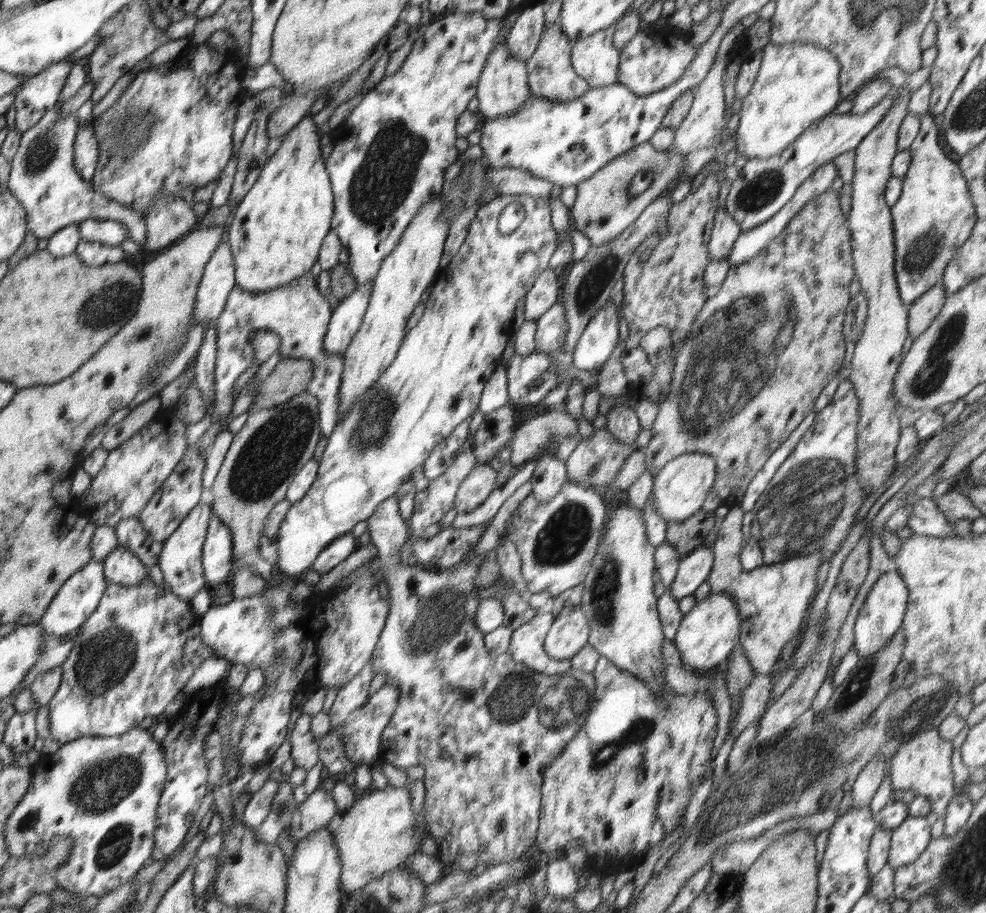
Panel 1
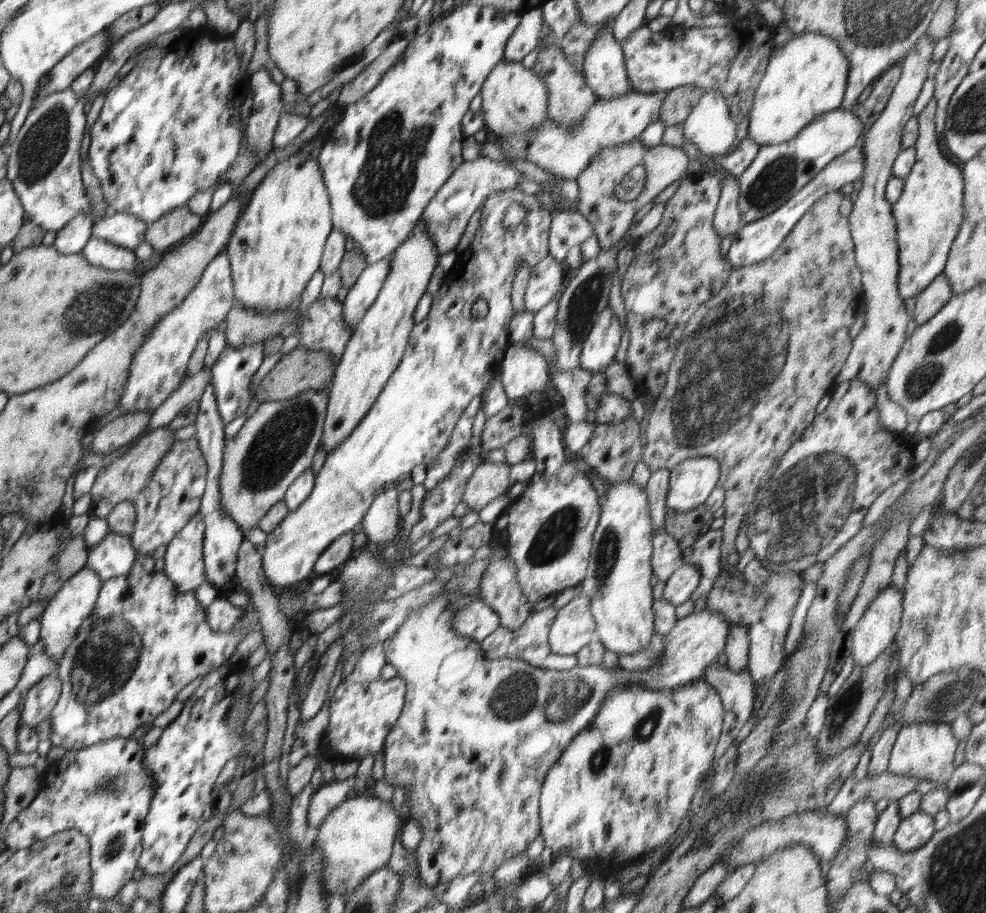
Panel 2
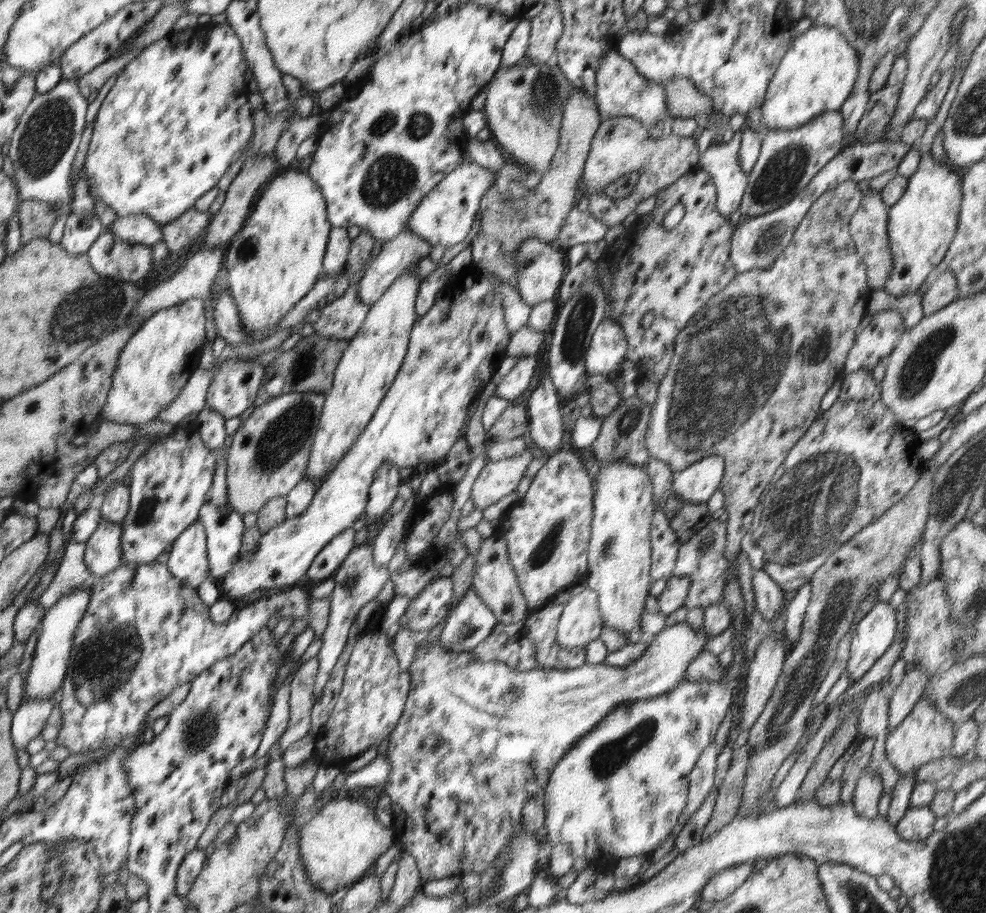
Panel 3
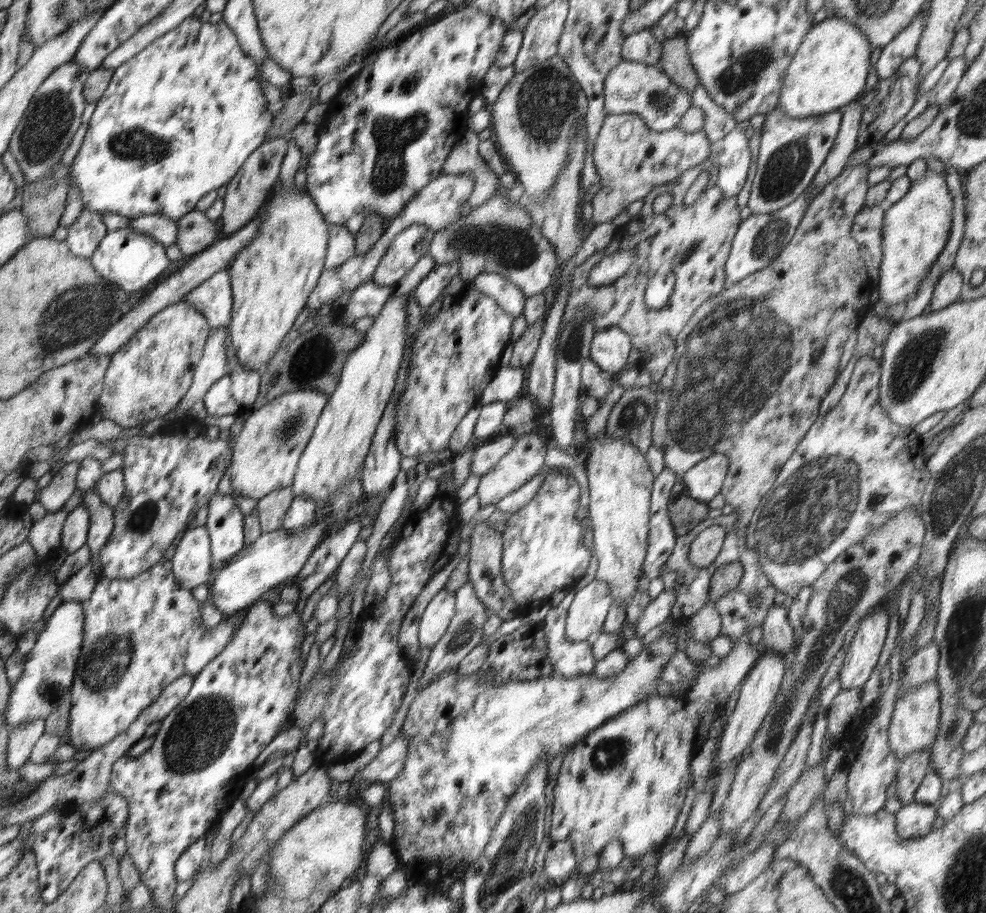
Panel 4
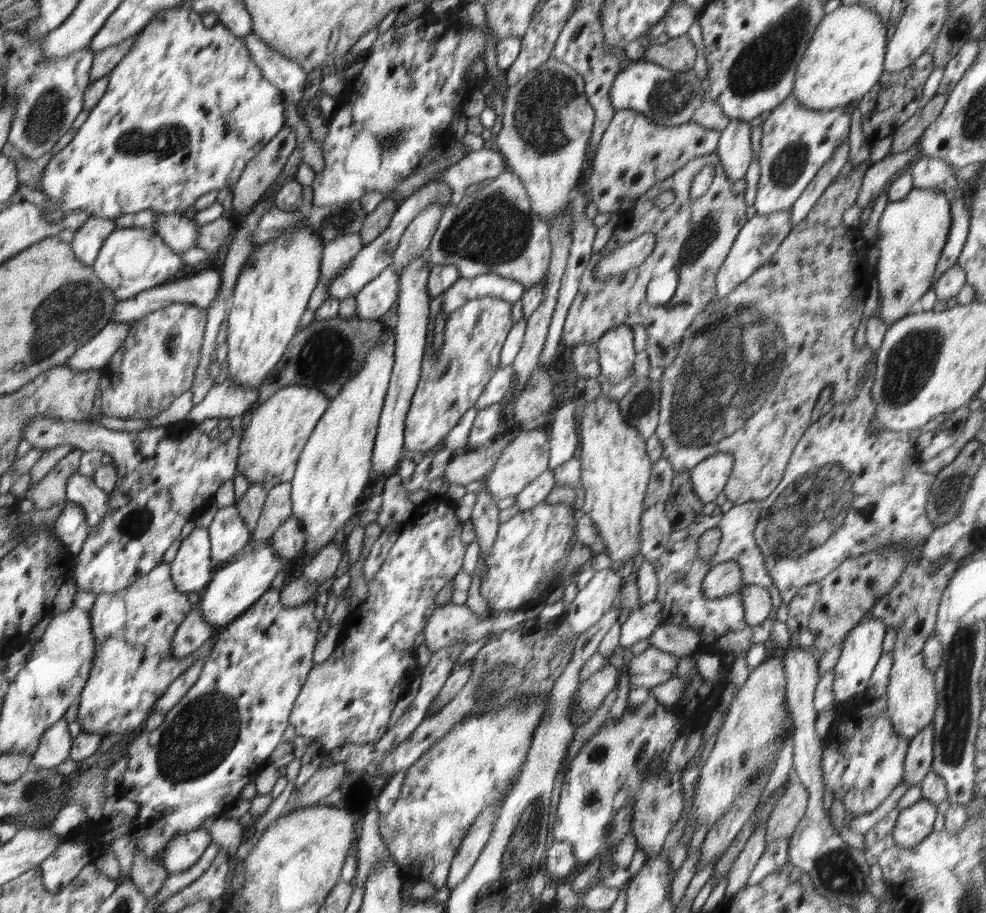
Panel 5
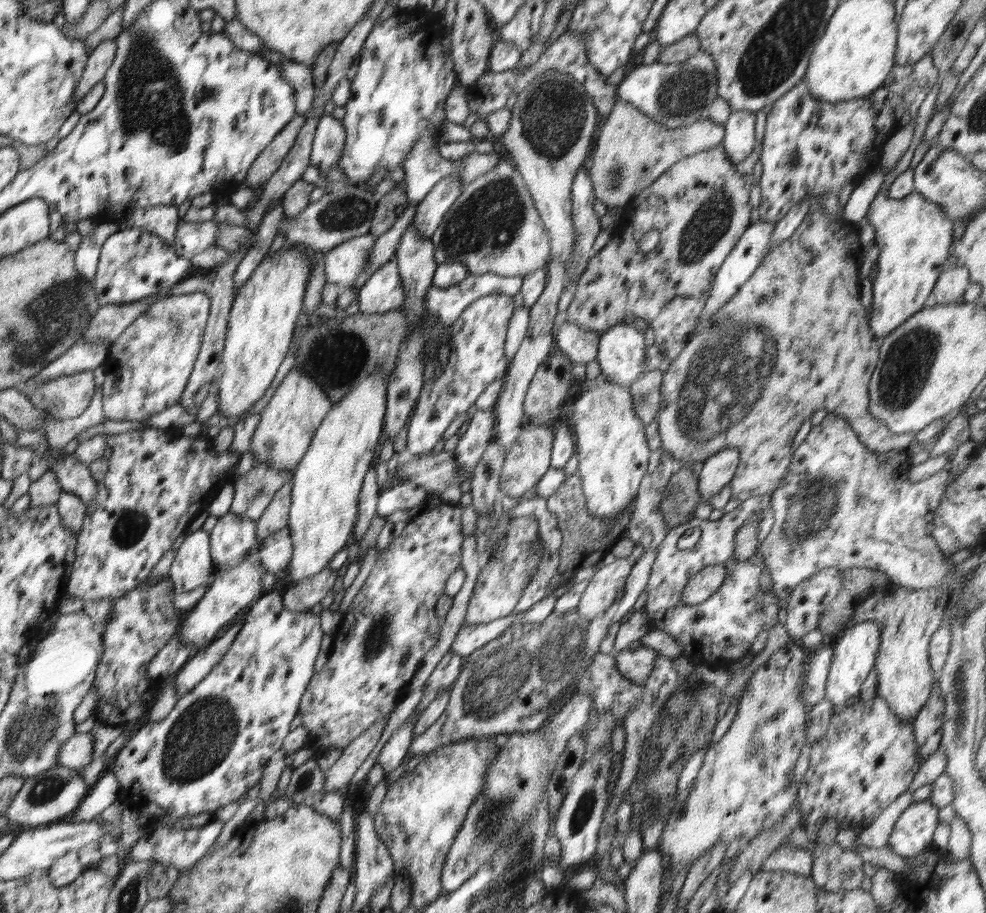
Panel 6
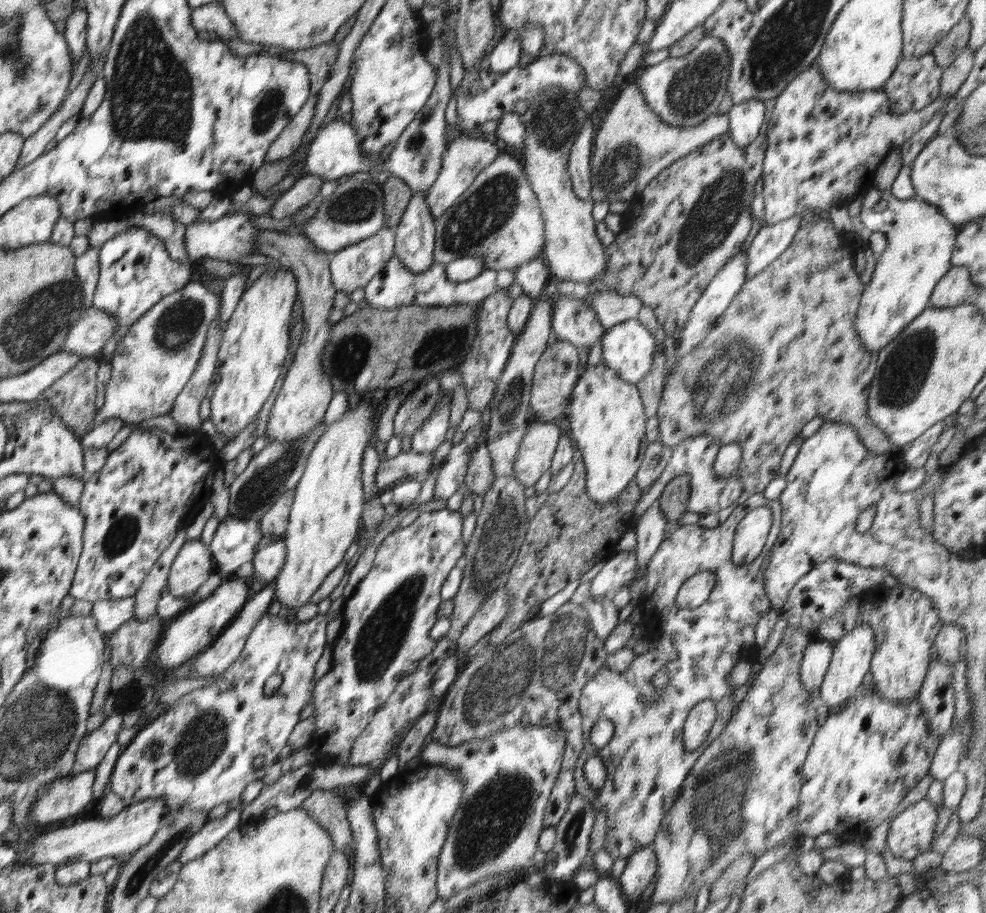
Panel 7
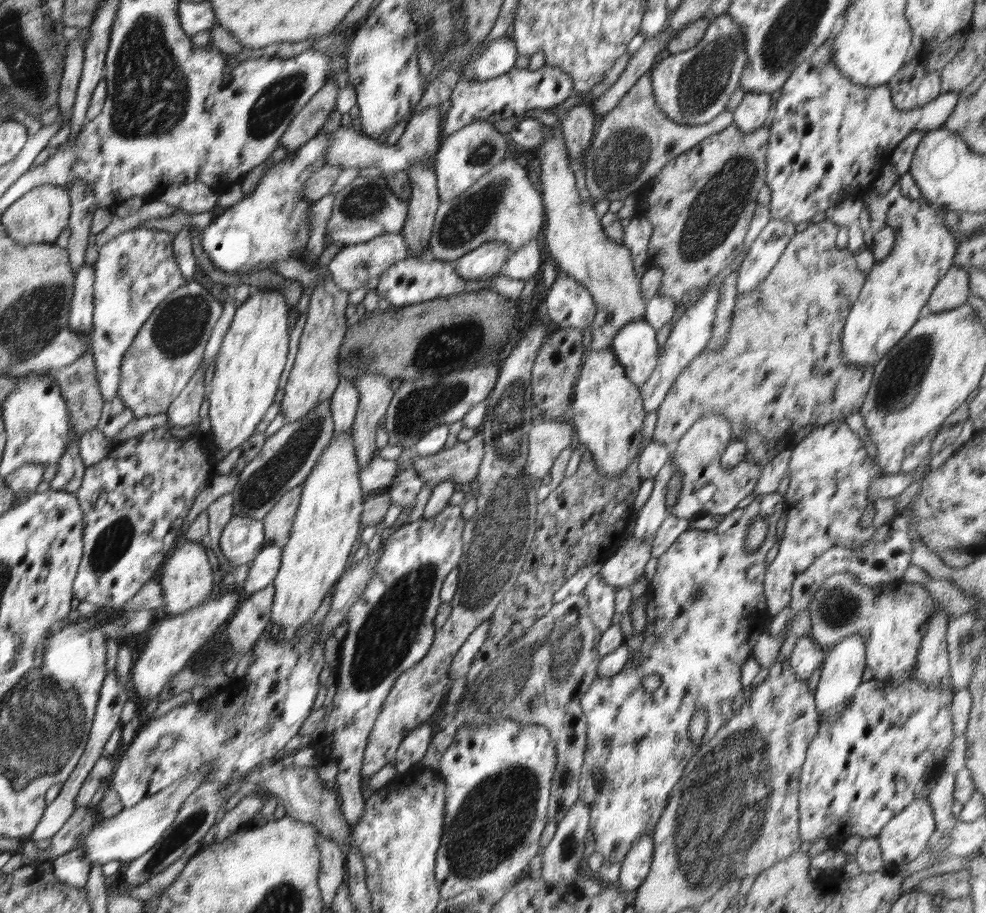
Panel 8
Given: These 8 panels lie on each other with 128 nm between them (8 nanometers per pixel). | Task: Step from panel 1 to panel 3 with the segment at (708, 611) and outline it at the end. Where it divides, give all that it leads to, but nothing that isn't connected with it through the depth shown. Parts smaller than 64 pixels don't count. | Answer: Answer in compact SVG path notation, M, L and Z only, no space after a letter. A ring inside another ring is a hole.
M686 623L674 624L674 626L666 627L648 643L648 649L642 653L642 657L638 661L624 668L612 668L602 663L586 663L584 666L574 669L558 670L540 667L536 670L528 670L528 672L516 672L502 662L480 662L474 658L472 650L462 652L462 654L448 652L448 650L440 648L440 641L434 642L432 646L424 646L422 640L425 637L426 635L421 635L417 638L418 648L416 648L414 660L407 670L407 674L411 676L409 693L402 716L390 734L387 758L389 758L391 771L384 785L381 786L382 791L386 792L391 800L393 820L390 828L395 832L395 842L402 843L404 854L415 858L424 884L454 875L463 876L471 872L480 875L482 871L486 871L497 854L506 848L512 834L521 832L521 830L537 832L543 826L545 788L556 763L588 732L594 730L600 724L600 720L610 714L617 706L640 699L649 699L672 690L682 680L688 665L702 653L704 644L709 639L703 629L696 632L694 628L686 626Z

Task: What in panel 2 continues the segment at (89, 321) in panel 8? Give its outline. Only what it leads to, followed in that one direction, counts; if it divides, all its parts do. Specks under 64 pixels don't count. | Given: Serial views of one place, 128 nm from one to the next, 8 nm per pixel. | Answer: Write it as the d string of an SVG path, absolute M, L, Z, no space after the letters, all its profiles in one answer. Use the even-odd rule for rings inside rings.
M83 212L72 219L64 228L57 231L57 238L53 246L58 250L58 253L66 255L81 253L81 251L91 240L92 225L95 218Z

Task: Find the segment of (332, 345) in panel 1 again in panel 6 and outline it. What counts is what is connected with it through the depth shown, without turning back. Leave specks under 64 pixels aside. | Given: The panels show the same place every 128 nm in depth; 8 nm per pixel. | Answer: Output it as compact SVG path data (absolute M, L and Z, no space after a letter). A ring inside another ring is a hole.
M452 175L440 180L421 201L417 202L413 226L420 236L431 238L446 211L463 190L460 177Z

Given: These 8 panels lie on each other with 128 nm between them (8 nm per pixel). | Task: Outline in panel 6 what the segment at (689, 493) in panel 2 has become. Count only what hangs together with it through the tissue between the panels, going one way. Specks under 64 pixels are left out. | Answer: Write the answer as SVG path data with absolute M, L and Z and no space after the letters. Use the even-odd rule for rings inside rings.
M737 447L725 448L703 462L702 468L696 471L697 489L702 502L706 503L711 496L728 487L738 463Z

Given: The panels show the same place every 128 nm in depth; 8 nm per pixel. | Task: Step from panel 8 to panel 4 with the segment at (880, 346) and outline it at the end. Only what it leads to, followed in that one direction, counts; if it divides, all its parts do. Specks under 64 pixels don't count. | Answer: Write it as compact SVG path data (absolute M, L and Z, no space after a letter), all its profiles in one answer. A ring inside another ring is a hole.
M930 171L920 180L914 181L908 193L885 211L879 300L888 307L905 303L921 286L931 266L946 247L953 221L953 208L953 196L948 190L945 176Z

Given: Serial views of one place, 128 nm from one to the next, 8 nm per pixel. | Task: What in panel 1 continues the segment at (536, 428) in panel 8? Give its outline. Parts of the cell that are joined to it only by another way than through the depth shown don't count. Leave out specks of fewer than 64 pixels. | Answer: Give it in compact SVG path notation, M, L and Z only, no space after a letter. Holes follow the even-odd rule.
M490 461L472 469L472 472L466 476L457 490L453 504L457 514L464 514L476 508L488 498L488 495L496 489L497 472L490 467Z

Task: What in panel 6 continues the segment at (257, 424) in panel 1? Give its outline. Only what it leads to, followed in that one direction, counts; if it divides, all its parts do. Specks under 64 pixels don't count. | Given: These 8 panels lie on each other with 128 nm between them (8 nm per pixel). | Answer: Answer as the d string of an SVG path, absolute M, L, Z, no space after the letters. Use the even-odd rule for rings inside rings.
M294 365L259 414L257 429L247 448L254 455L255 463L267 462L274 470L282 472L296 470L308 450L315 430L321 425L332 405L333 402L330 402L324 389Z

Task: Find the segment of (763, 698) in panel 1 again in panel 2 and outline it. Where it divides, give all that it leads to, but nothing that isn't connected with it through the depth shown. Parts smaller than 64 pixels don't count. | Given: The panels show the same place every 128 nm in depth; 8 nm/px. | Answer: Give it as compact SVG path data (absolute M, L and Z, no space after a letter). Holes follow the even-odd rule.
M712 662L712 665L704 672L702 680L711 684L718 691L725 710L721 734L715 748L715 758L719 759L730 748L730 745L735 742L740 730L757 710L760 703L759 689L754 679L746 672L746 669L742 670L742 673L734 673L726 666L720 666L718 662Z

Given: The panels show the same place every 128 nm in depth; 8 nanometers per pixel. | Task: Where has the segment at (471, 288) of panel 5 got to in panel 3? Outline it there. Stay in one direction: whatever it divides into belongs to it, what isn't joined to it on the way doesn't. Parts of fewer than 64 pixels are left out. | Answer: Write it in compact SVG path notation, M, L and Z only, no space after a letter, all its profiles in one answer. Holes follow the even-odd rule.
M499 279L499 284L493 291L497 292L496 295L500 295L503 300L508 332L511 335L518 332L527 324L533 306L526 304L526 301L522 300L516 287L510 286L501 279Z

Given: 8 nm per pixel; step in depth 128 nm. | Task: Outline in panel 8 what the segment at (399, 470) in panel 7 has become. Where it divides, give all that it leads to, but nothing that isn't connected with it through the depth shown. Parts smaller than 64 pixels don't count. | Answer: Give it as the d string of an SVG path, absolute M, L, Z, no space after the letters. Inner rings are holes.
M377 453L371 458L370 464L359 472L361 489L364 494L372 492L383 492L392 484L398 474L398 459L386 460Z

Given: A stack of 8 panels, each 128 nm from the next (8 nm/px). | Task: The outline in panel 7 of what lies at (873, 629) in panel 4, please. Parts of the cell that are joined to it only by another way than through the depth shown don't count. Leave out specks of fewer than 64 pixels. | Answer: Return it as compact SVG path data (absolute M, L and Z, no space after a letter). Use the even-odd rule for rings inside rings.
M867 626L855 627L842 639L834 642L830 665L821 684L820 700L831 711L845 706L856 694L857 688L862 685L864 675L869 671L870 662L874 653L874 634Z

